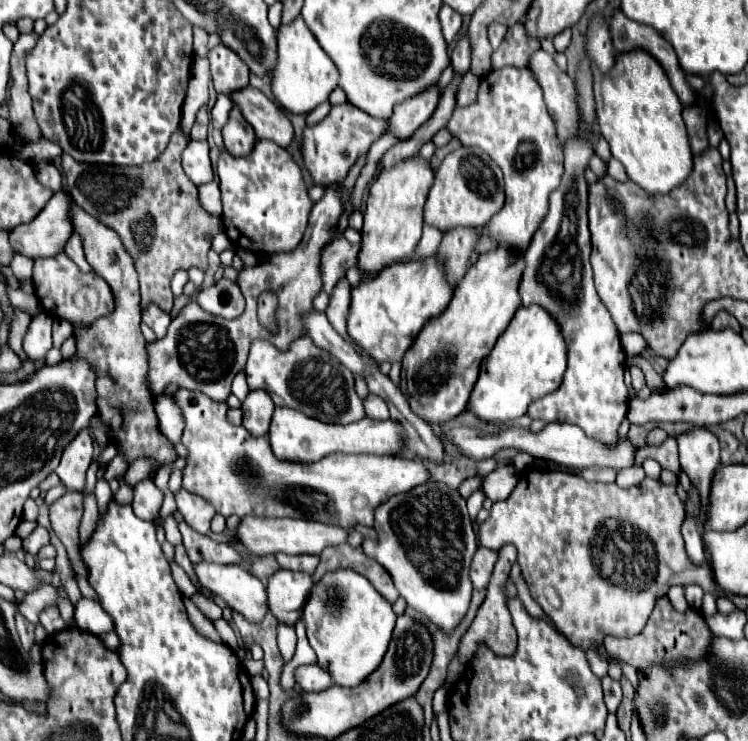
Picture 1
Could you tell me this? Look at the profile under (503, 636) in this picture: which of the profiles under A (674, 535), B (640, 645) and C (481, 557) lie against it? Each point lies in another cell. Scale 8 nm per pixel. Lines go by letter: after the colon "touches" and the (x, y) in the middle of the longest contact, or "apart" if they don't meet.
A: touches (514, 546)
B: apart
C: touches (493, 569)

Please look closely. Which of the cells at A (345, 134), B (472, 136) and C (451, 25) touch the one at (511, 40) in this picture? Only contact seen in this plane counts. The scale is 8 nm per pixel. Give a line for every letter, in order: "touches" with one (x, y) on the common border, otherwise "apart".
A: apart
B: touches (509, 65)
C: apart

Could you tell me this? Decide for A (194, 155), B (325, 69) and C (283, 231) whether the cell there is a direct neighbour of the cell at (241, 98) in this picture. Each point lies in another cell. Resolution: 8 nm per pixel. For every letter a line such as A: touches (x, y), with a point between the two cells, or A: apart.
A: apart
B: touches (281, 107)
C: touches (272, 141)

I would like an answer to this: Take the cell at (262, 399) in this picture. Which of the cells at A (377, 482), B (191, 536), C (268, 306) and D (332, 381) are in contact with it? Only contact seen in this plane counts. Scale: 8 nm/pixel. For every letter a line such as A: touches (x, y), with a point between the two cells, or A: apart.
A: touches (252, 433)
B: apart
C: apart
D: touches (267, 393)

